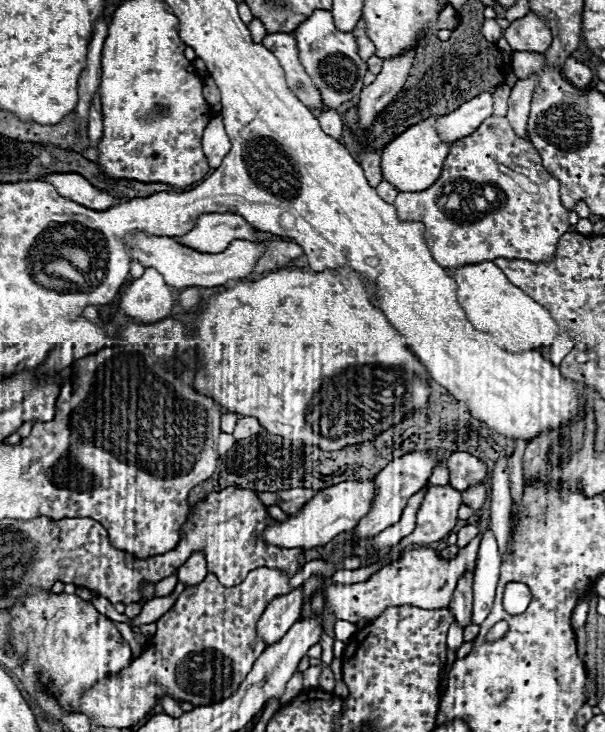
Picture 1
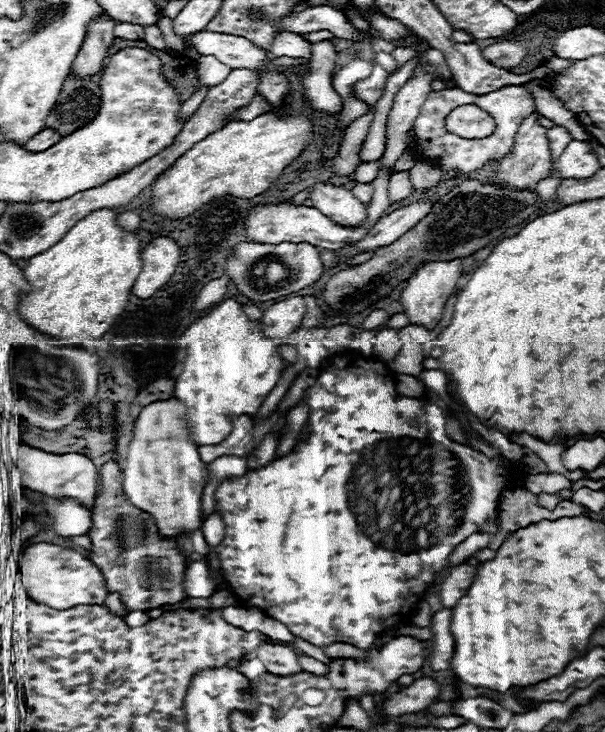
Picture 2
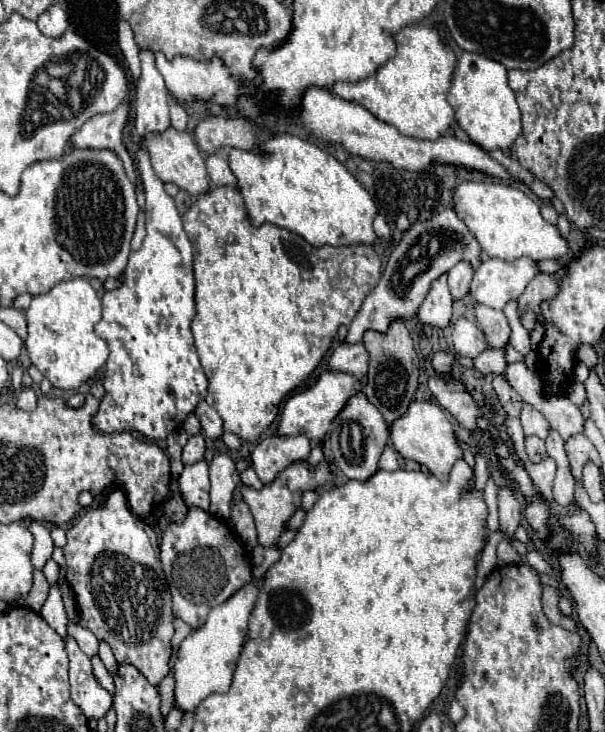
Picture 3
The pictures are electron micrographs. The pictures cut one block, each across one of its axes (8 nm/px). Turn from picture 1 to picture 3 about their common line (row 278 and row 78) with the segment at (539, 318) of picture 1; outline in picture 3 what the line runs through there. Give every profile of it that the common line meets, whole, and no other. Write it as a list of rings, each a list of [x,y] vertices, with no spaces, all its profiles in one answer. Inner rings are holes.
[[[464,52],[460,56],[452,88],[448,92],[448,102],[456,112],[456,122],[486,150],[508,150],[522,132],[520,108],[514,90],[508,86],[508,70],[484,54]]]

